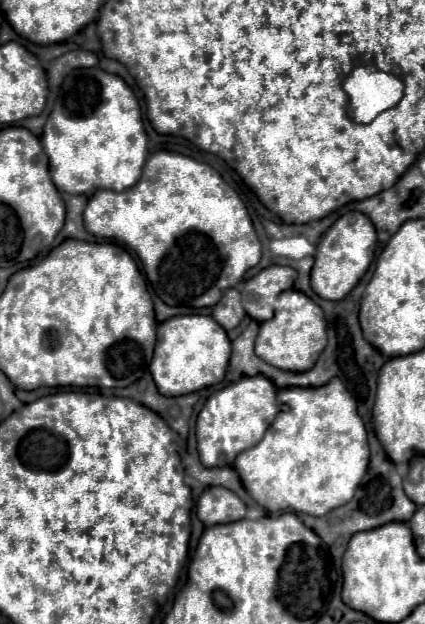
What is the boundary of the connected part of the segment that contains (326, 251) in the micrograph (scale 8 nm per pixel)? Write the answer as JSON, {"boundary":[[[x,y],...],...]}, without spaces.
{"boundary":[[[348,212],[338,218],[318,242],[312,266],[312,290],[324,300],[342,300],[366,274],[376,250],[376,230],[366,214]]]}

